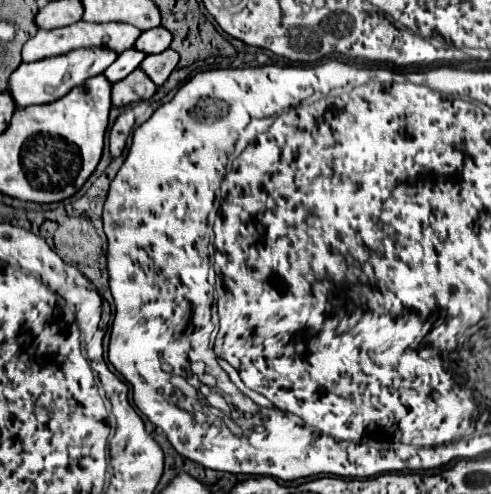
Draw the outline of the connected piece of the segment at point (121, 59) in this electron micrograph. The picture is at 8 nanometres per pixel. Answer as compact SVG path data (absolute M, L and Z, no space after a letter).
M134 47L132 49L126 49L126 53L120 53L118 59L104 71L104 75L106 75L108 81L116 83L116 81L124 79L128 73L132 73L140 65L142 59L146 59L146 53L144 51L138 51Z

